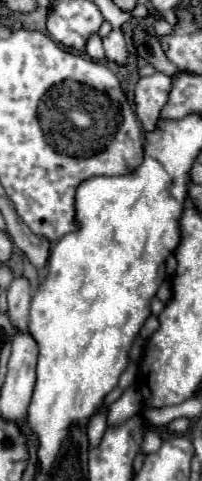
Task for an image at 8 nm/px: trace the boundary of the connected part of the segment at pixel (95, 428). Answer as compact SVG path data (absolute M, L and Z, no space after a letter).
M99 412L91 418L89 422L89 428L87 428L87 438L89 438L89 448L91 446L97 446L99 444L99 438L103 438L107 430L107 422L105 422L105 412Z

